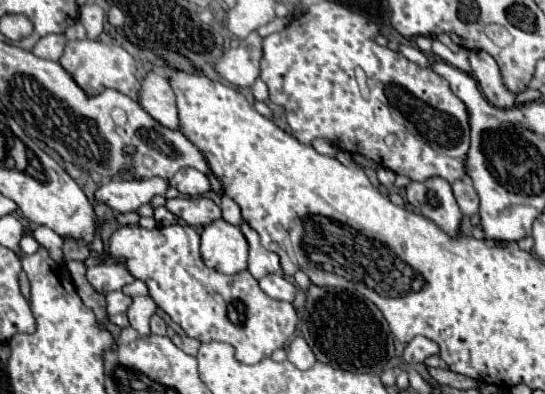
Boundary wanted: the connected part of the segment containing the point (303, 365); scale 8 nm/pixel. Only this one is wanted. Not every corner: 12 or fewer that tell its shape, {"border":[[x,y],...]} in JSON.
{"border":[[297,336],[287,346],[287,360],[309,370],[317,360],[307,342]]}

